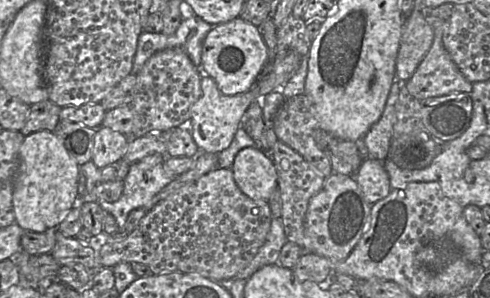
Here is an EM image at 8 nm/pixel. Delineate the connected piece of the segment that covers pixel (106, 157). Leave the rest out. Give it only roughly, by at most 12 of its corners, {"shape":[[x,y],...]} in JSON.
{"shape":[[96,129],[91,161],[100,169],[123,159],[130,138]]}

